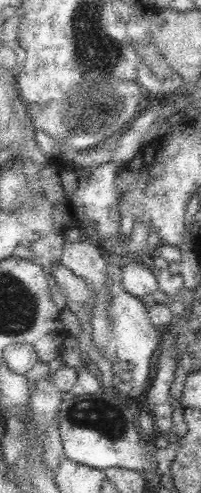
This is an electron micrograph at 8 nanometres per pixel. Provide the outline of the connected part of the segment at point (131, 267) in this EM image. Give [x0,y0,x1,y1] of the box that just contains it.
[120,259,158,299]

